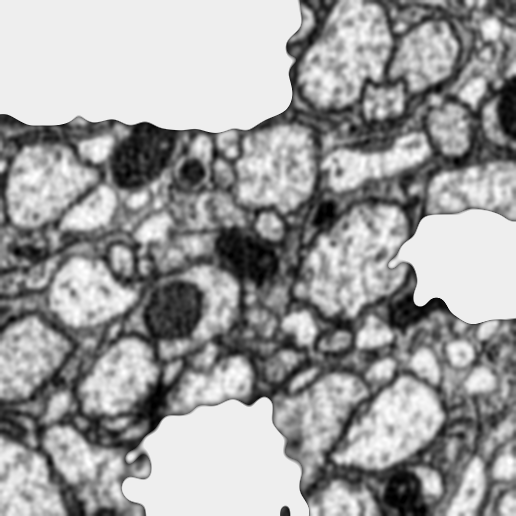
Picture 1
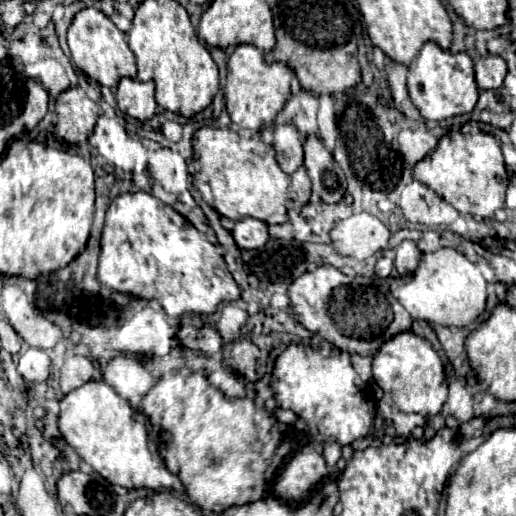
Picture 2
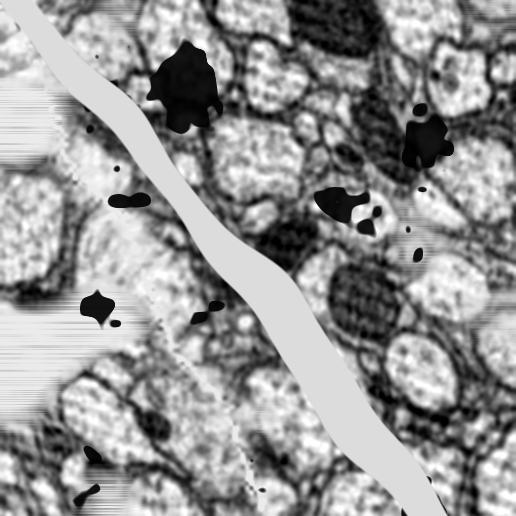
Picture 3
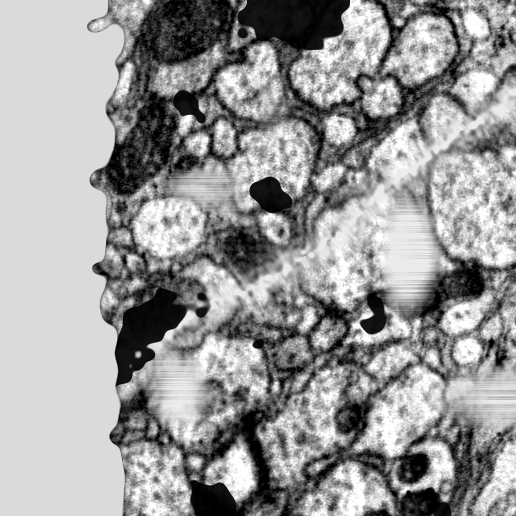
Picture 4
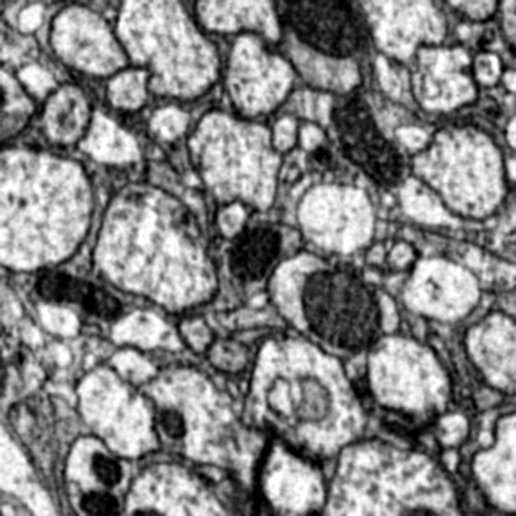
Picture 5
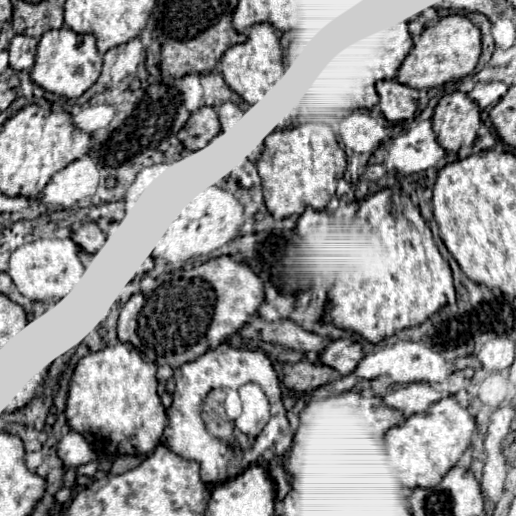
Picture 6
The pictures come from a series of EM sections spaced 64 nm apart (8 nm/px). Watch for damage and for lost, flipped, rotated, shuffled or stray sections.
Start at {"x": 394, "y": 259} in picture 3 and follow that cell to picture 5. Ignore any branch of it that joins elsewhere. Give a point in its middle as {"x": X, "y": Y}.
{"x": 375, "y": 255}

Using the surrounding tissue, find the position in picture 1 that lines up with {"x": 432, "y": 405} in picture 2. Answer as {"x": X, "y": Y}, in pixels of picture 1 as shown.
{"x": 88, "y": 405}

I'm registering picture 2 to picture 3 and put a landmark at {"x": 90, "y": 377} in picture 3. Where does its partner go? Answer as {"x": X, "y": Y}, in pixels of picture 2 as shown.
{"x": 98, "y": 381}

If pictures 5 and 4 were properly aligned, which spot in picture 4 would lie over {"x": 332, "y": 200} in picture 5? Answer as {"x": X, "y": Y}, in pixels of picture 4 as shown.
{"x": 177, "y": 205}

